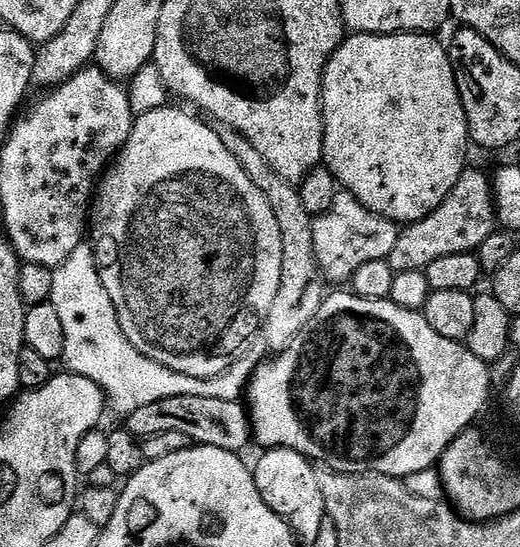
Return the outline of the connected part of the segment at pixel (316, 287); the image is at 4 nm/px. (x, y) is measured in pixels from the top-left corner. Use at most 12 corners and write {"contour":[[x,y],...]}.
{"contour":[[247,136],[223,145],[267,197],[283,239],[283,277],[263,328],[287,349],[319,313],[327,283],[300,190]]}

